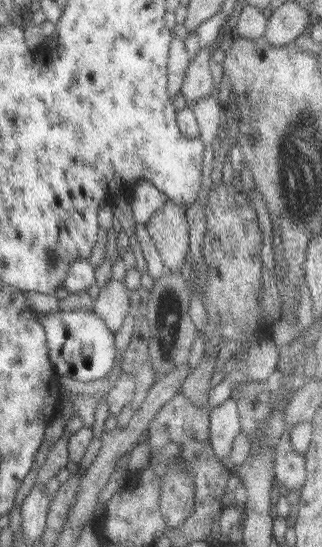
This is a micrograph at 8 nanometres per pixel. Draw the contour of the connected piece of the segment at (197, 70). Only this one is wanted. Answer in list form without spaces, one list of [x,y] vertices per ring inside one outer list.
[[[199,48],[193,59],[189,60],[180,93],[185,100],[186,107],[197,102],[199,98],[212,94],[213,85],[209,73],[209,53],[213,48]]]

